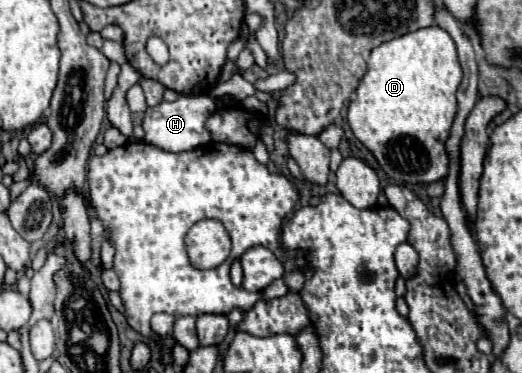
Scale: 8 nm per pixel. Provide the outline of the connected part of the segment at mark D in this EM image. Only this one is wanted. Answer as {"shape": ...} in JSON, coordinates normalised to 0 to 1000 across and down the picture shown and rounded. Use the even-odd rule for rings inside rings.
{"shape":[[[843,70],[805,75],[720,123],[705,155],[705,193],[690,214],[682,268],[667,284],[667,332],[678,365],[716,413],[728,450],[774,493],[812,493],[847,483],[862,450],[854,375],[877,300],[874,241],[885,220],[885,182],[870,107]]]}

